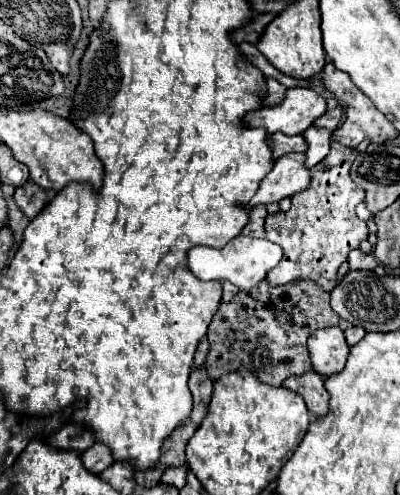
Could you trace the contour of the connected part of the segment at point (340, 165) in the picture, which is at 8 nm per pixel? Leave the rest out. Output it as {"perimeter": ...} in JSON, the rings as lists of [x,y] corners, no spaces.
{"perimeter":[[[332,143],[328,157],[312,167],[310,185],[292,195],[290,211],[268,215],[264,225],[266,239],[284,249],[282,261],[266,277],[270,287],[290,285],[296,279],[314,281],[324,291],[332,291],[336,287],[338,267],[346,261],[348,253],[358,249],[368,237],[366,223],[356,215],[356,205],[364,201],[364,189],[358,187],[350,177],[352,161],[354,149]]]}

